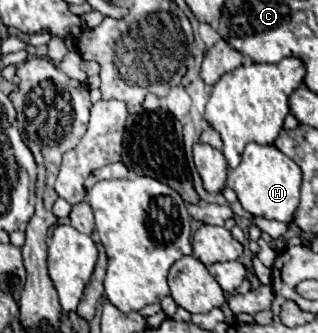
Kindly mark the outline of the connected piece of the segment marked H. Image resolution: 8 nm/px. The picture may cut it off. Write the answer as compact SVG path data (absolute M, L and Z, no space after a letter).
M250 142L244 148L242 162L238 164L238 168L230 170L228 176L228 186L236 192L246 212L280 222L292 222L292 214L300 202L300 182L302 172L292 158L282 154L276 146L256 142Z

